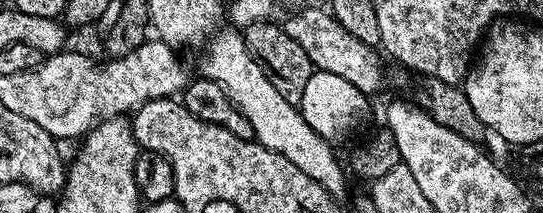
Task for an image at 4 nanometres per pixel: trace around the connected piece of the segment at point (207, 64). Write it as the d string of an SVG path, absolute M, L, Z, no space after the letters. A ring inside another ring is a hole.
M228 29L221 31L209 43L205 51L205 60L201 63L200 74L204 78L218 83L223 93L237 106L251 121L253 139L262 143L267 149L275 153L283 153L287 161L292 161L298 169L303 169L307 177L319 181L323 189L334 197L341 197L345 191L345 175L343 163L333 156L330 144L307 121L303 121L300 110L291 102L282 97L275 85L267 81L267 73L253 60L251 53L247 53L245 36L240 30ZM341 167L342 171L341 172ZM345 174L345 175L344 175Z

